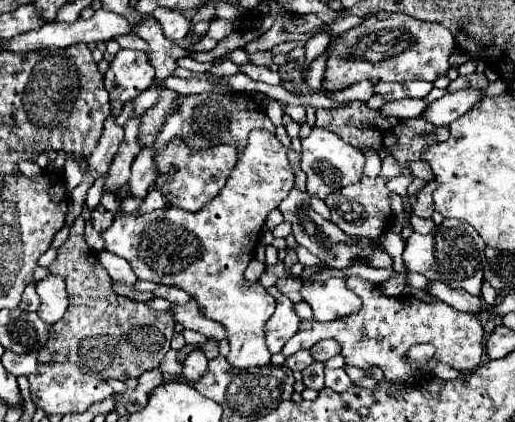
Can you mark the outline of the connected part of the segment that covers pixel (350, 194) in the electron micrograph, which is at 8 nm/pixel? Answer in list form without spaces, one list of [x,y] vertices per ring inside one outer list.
[[[361,177],[357,183],[343,187],[335,193],[331,193],[325,199],[327,207],[331,209],[331,217],[335,225],[341,225],[343,231],[353,231],[353,235],[377,239],[381,233],[389,231],[393,225],[389,225],[391,219],[391,191],[387,189],[385,177]]]

